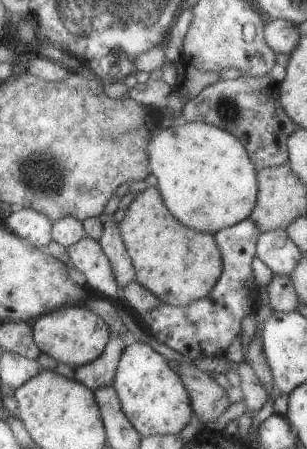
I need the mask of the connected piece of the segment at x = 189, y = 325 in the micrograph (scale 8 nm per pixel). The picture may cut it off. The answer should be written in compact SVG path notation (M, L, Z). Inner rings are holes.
M250 217L232 227L221 229L218 233L215 233L213 236L220 248L223 272L216 282L214 289L212 289L206 297L194 300L187 306L171 306L170 304L160 302L156 307L153 307L152 310L142 312L140 314L140 321L148 327L150 333L153 333L152 337L156 337L158 341L175 349L178 353L181 353L185 359L191 362L195 362L200 358L224 358L226 349L230 347L232 341L241 333L242 320L247 315L256 314L257 309L261 307L259 305L260 286L254 280L252 273L252 259L257 255L257 241L260 234L261 231Z

